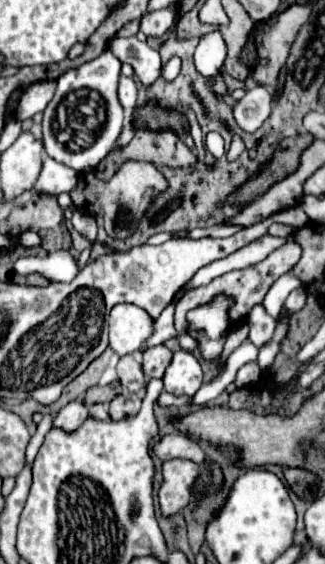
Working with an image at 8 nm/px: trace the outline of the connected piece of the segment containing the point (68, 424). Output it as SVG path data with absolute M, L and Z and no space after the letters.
M82 399L70 401L66 407L60 409L60 413L54 419L56 427L62 427L66 431L70 429L78 429L78 425L82 425L82 421L88 417L88 407L84 405Z

